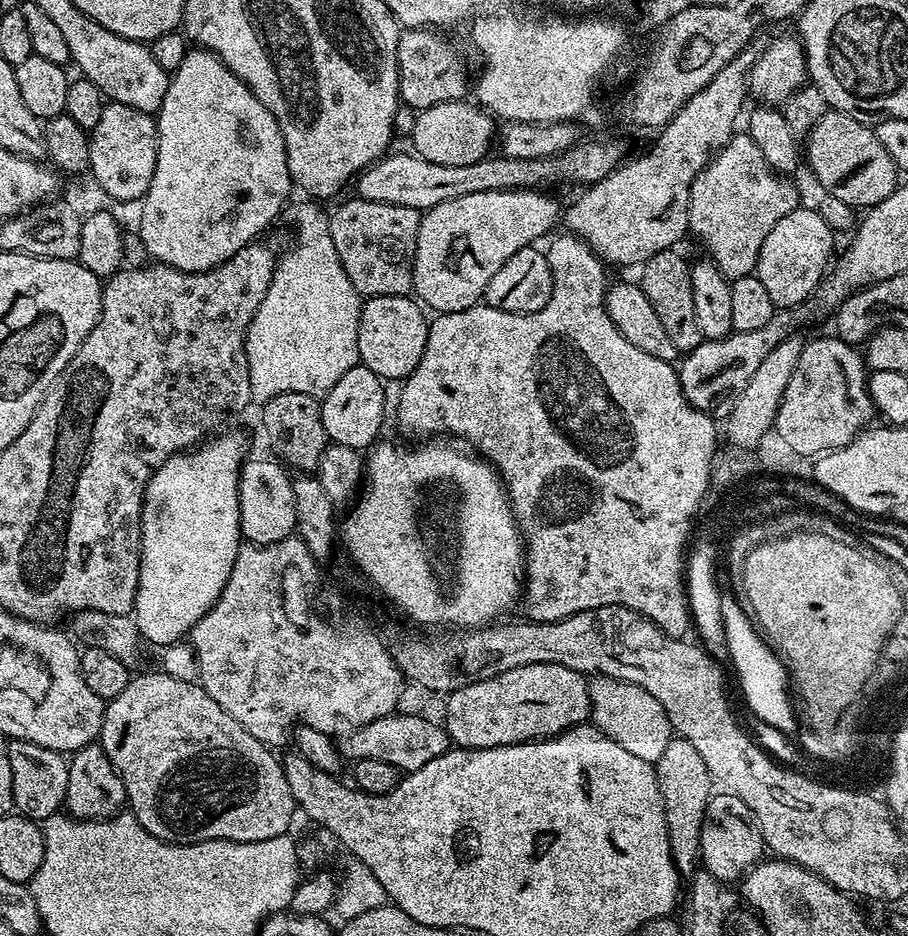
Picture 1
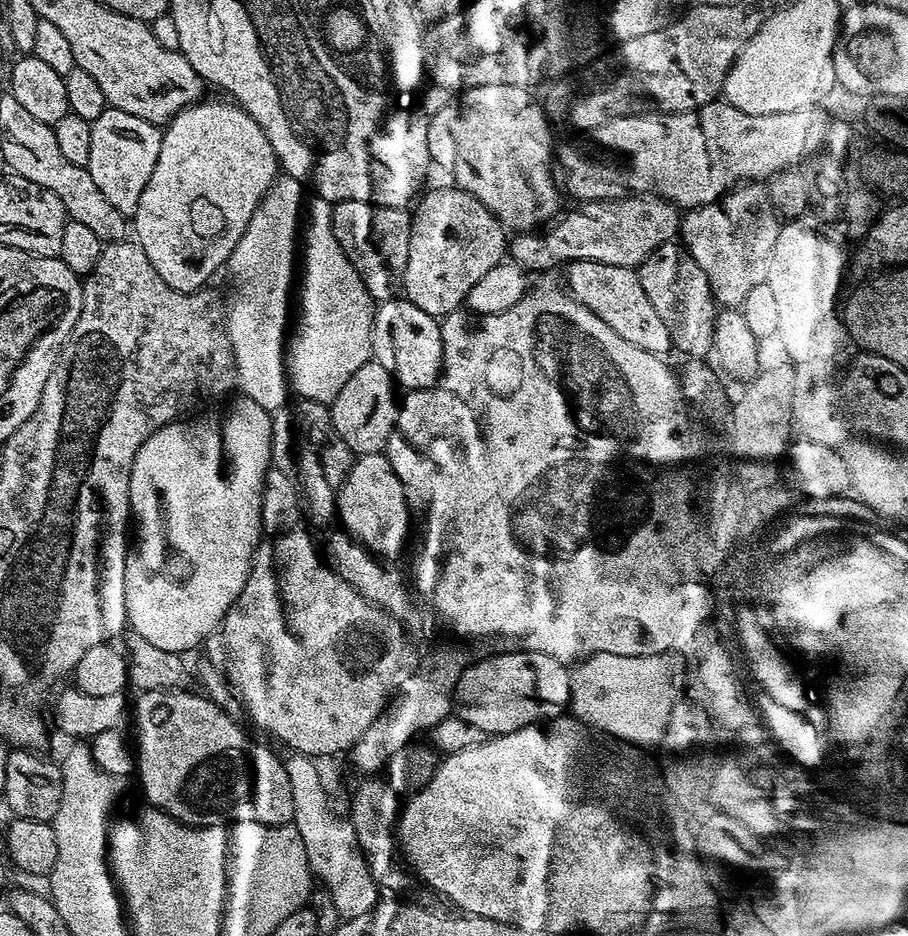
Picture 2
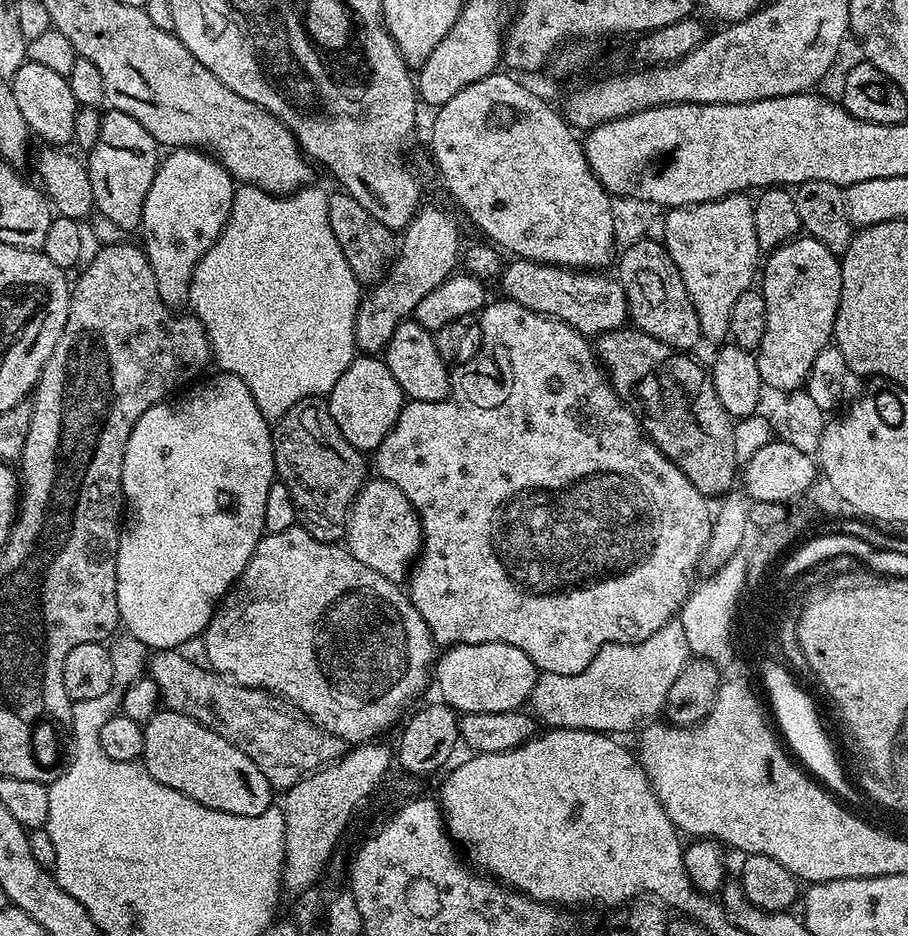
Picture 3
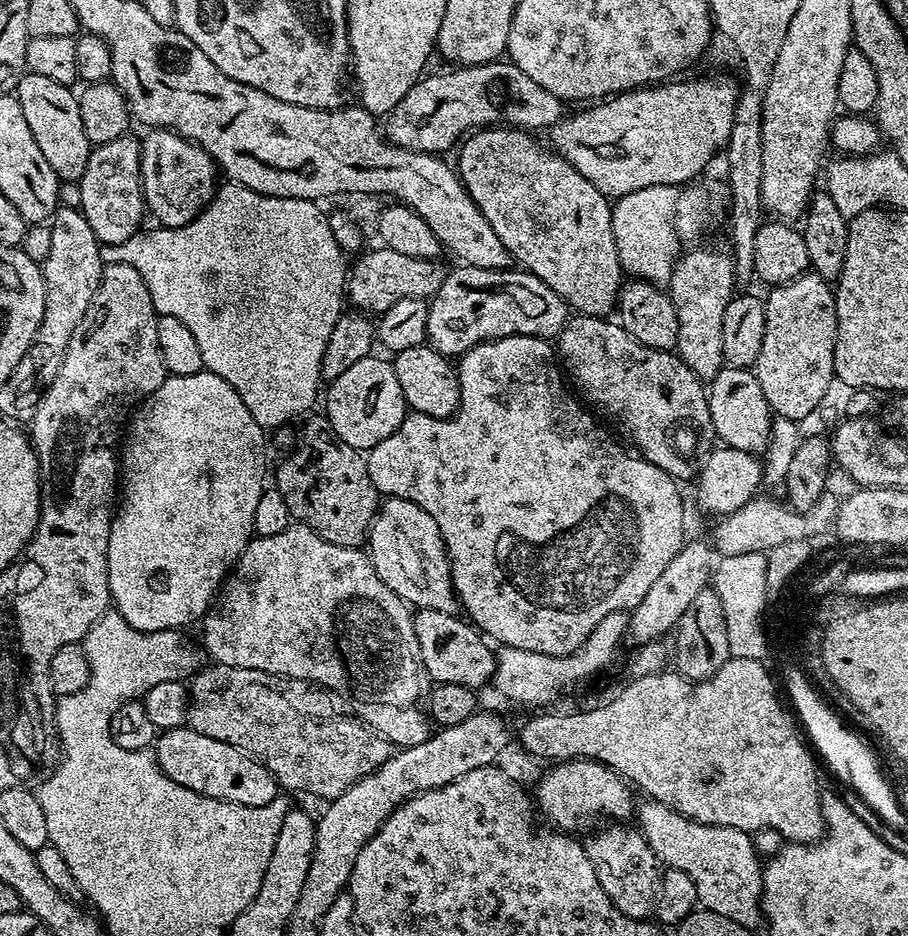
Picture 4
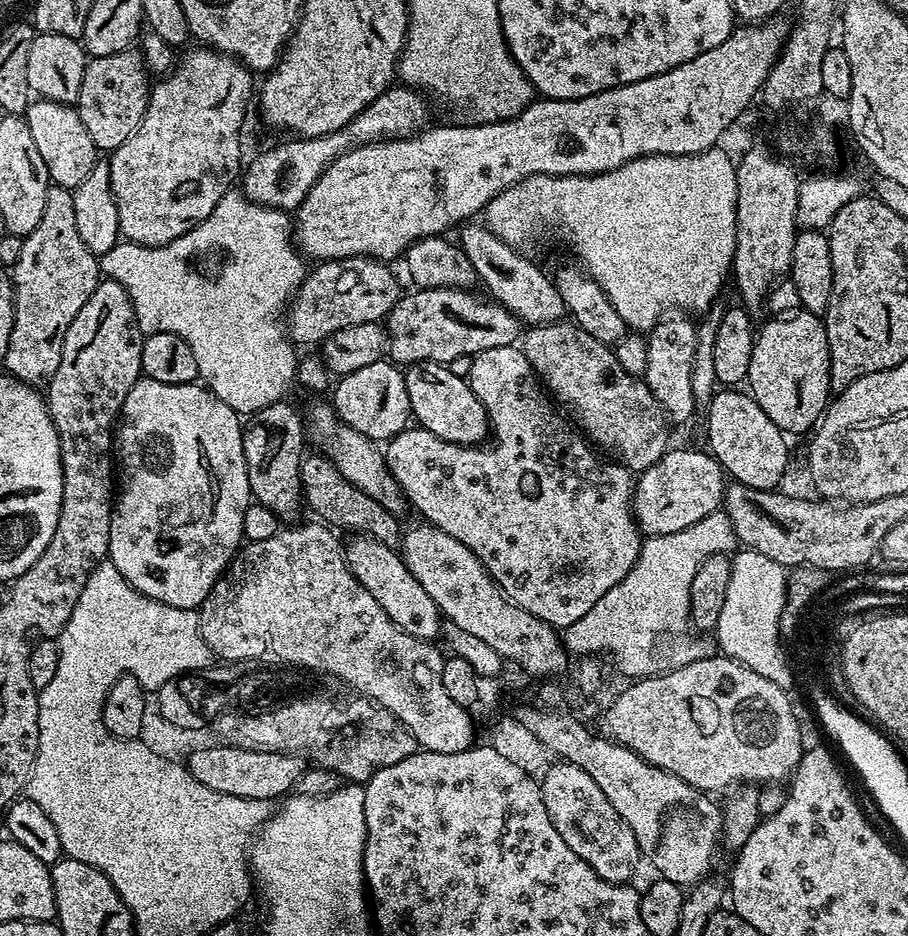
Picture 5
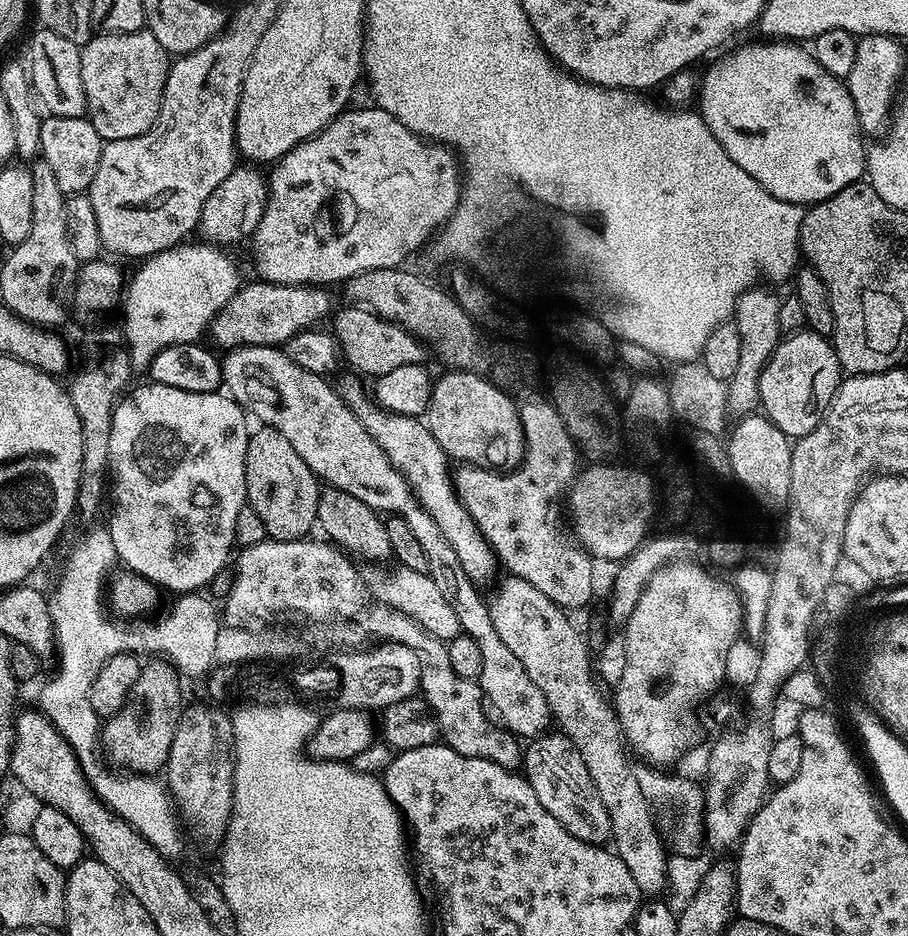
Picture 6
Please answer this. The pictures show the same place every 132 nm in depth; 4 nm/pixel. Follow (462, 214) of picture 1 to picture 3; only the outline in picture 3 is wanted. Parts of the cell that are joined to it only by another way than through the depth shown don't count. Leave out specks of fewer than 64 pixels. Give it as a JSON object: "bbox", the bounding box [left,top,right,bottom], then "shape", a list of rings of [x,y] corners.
{"bbox":[355,204,462,354],"shape":[[[426,204],[418,208],[415,217],[403,229],[397,257],[387,275],[361,297],[355,322],[357,349],[364,354],[381,353],[400,321],[413,315],[418,302],[453,275],[461,254],[462,243],[455,220],[436,206]]]}

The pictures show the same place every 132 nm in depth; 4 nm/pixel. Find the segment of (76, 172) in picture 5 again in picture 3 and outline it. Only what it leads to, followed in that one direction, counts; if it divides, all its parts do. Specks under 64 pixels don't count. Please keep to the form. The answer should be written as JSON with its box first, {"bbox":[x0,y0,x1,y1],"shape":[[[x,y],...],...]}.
{"bbox":[10,60,78,146],"shape":[[[28,60],[10,79],[18,110],[26,118],[26,126],[33,137],[36,136],[48,146],[68,146],[74,141],[74,118],[78,107],[74,93],[70,91],[68,77],[38,66],[38,62]]]}

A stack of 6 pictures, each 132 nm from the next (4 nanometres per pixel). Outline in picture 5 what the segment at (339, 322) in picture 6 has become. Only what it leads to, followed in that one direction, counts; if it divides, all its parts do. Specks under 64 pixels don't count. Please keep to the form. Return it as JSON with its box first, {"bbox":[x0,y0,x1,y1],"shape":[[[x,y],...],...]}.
{"bbox":[386,288,522,366],"shape":[[[421,288],[419,290],[412,290],[412,293],[401,295],[395,306],[388,312],[386,317],[386,331],[388,333],[388,352],[391,359],[395,361],[397,365],[407,366],[410,364],[417,364],[423,360],[429,360],[435,364],[446,364],[449,366],[455,365],[455,360],[460,360],[463,356],[467,358],[475,357],[477,352],[485,352],[491,348],[497,348],[498,346],[506,346],[507,344],[515,345],[519,341],[522,335],[522,325],[517,320],[513,312],[507,312],[501,304],[496,303],[495,300],[489,298],[487,295],[481,294],[481,296],[475,296],[475,291],[465,290],[463,288]]]}

